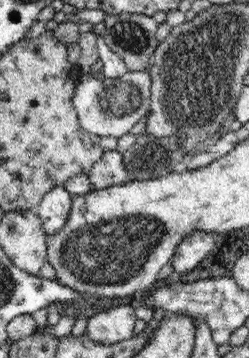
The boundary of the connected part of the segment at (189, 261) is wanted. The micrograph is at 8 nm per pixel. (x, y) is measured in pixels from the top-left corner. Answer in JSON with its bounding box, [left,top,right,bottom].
[171,231,215,277]

